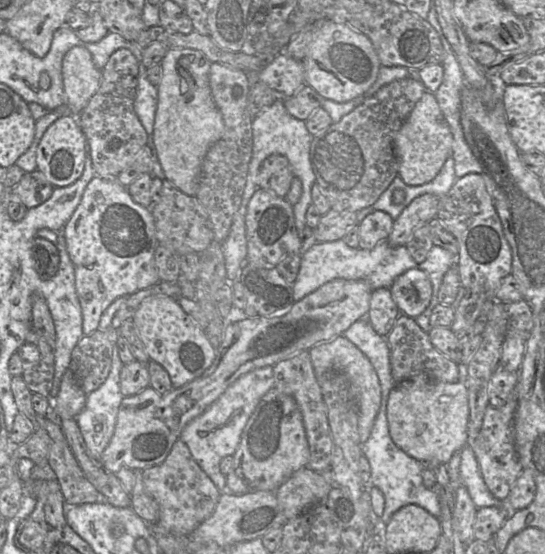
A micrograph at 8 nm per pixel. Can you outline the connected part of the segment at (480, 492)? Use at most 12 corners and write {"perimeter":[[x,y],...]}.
{"perimeter":[[471,447],[459,453],[460,483],[476,507],[509,508],[488,489]]}

